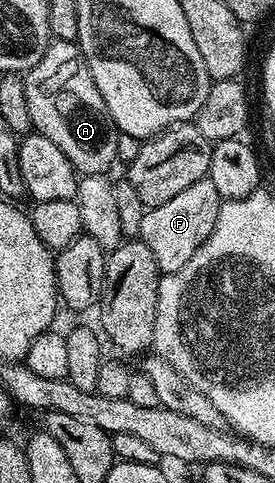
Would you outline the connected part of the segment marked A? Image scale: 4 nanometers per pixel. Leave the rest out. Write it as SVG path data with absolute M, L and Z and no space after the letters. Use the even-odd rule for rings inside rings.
M49 42L42 60L24 74L24 83L33 131L58 144L81 175L107 175L116 162L118 131L106 108L106 100L102 100L102 92L98 92L98 84L94 84L94 76L90 76L79 45Z

